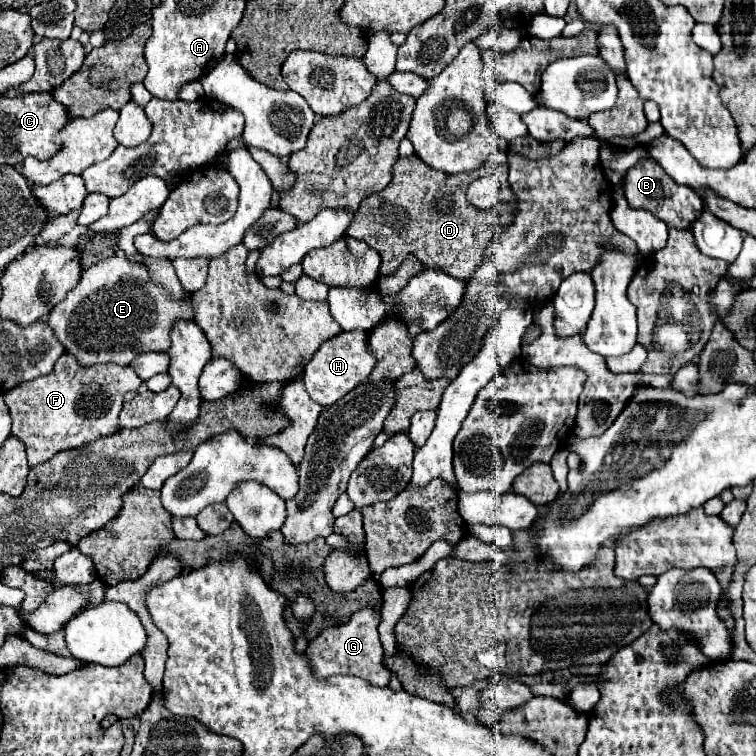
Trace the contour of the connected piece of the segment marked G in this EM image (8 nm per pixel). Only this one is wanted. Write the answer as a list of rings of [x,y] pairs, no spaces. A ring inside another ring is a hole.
[[[364,607],[356,611],[348,623],[338,627],[328,627],[318,637],[314,637],[306,649],[306,655],[310,657],[316,677],[326,679],[332,675],[354,675],[366,679],[372,685],[386,687],[390,681],[390,671],[384,667],[382,661],[384,651],[378,639],[378,625],[380,625],[380,609]]]

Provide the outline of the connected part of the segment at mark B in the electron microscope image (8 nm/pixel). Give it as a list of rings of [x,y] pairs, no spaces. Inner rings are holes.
[[[650,157],[640,159],[632,169],[628,169],[622,187],[630,205],[636,205],[636,209],[648,209],[656,213],[656,217],[660,217],[668,227],[674,229],[688,229],[688,225],[692,225],[692,221],[700,217],[704,207],[700,195],[694,189],[686,185],[676,185],[676,181],[672,181],[664,173],[664,169],[660,169],[660,165],[656,165],[656,161],[652,161]]]

